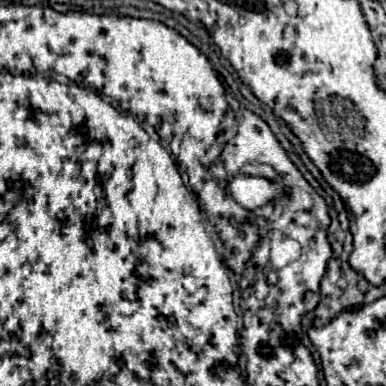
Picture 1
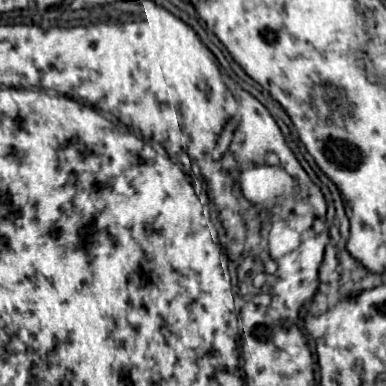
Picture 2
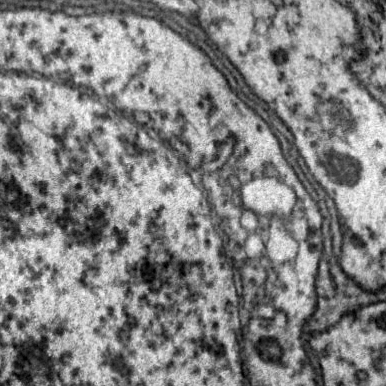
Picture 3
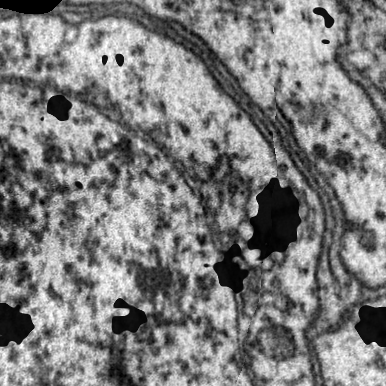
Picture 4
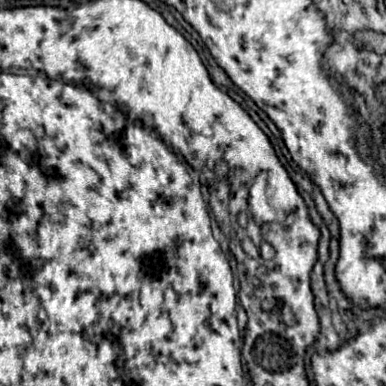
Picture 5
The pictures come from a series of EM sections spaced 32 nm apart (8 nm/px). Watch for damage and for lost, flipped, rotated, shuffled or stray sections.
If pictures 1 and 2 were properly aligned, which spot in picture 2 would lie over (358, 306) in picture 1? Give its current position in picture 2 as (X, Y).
(356, 292)

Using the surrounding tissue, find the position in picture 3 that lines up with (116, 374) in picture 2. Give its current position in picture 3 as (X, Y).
(109, 362)

